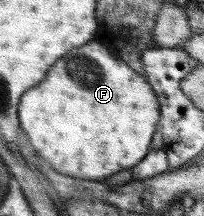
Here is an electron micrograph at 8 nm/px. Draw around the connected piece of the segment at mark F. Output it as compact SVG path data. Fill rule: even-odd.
M93 39L60 57L60 61L56 61L56 65L46 73L44 81L23 93L17 111L19 124L37 156L46 159L58 173L94 181L104 181L108 175L140 163L151 150L150 143L160 115L160 102L146 77L138 75L124 61L114 57L107 47Z

